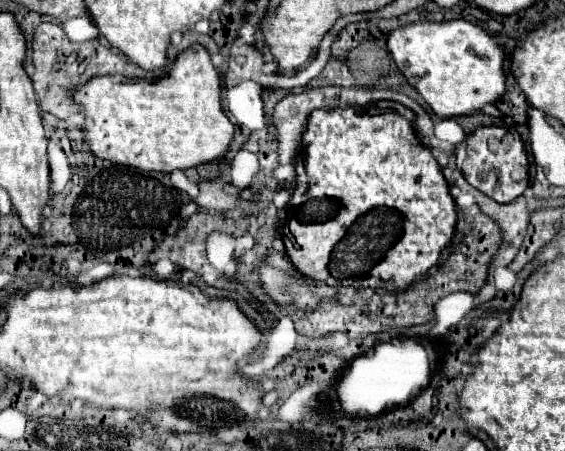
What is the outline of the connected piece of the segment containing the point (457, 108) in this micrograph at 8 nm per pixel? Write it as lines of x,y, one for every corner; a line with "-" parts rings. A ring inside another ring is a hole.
465,19
445,23
411,23
389,33
387,47
397,69
443,119
473,115
505,93
505,51
479,25

